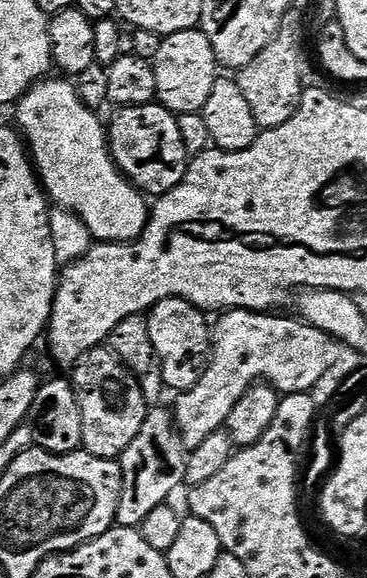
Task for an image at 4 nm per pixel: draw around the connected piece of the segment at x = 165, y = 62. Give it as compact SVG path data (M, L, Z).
M202 29L164 35L153 66L157 77L157 100L178 116L202 112L205 101L209 101L209 93L213 93L213 85L221 78L215 50Z

